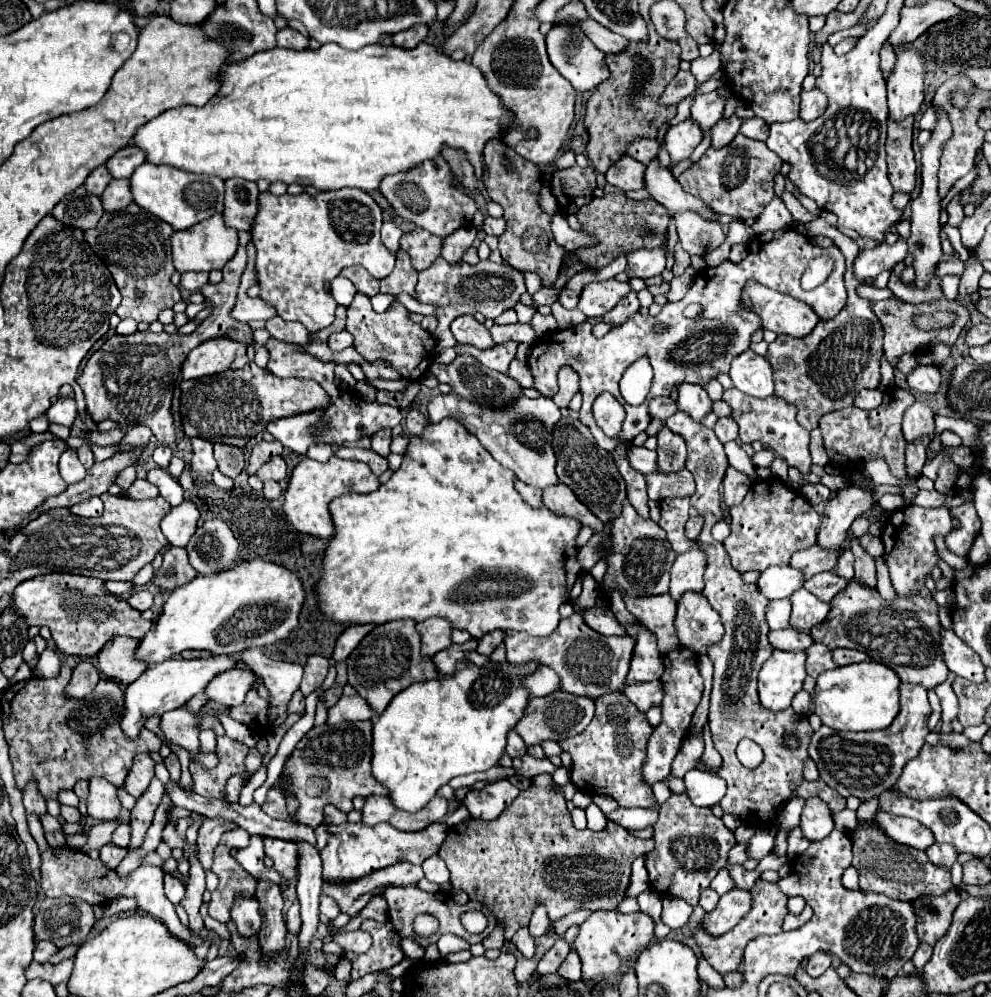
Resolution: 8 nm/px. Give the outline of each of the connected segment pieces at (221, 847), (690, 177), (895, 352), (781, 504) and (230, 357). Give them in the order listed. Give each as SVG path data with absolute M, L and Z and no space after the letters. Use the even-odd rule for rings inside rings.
M239 827L222 835L214 851L213 866L211 866L211 872L219 878L219 886L209 902L209 916L223 924L229 922L229 908L237 894L245 896L255 894L255 878L249 872L245 872L237 862L233 862L229 852L232 841L237 841L238 838L250 838L250 835Z
M737 134L731 144L719 150L707 148L703 158L679 176L679 184L687 194L699 196L715 214L731 214L747 220L757 218L773 200L773 178L781 172L781 164L781 158L765 142Z
M893 298L893 300L881 300L881 302L873 302L873 312L881 318L881 322L883 322L883 332L885 332L885 358L887 358L887 362L893 366L893 368L897 368L897 362L899 362L899 358L903 356L903 354L927 354L927 350L931 352L933 350L933 346L935 344L947 344L947 346L953 346L955 344L955 340L957 340L957 336L961 334L961 330L969 324L969 320L971 320L971 312L969 312L969 308L965 306L965 304L961 304L961 302L955 302L955 304L941 304L941 306L927 306L927 308L923 308L923 306L909 306L909 304L905 304L903 300L899 302L897 298ZM933 310L953 310L953 312L957 312L957 322L951 326L951 328L943 328L943 330L931 330L931 332L921 332L921 330L917 330L917 328L909 328L909 320L911 320L911 314L913 312L933 312Z
M779 478L755 482L743 502L731 508L729 514L731 536L723 544L733 568L739 572L763 572L769 566L789 566L793 552L811 548L817 542L819 514L799 492L783 484Z
M227 338L205 340L205 344L199 344L187 354L185 362L181 364L181 376L183 380L193 380L231 368L243 368L249 362L245 348L247 346L243 342Z

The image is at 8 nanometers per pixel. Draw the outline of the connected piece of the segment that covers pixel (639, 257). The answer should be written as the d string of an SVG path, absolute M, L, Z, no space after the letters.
M639 248L627 256L627 274L629 278L649 278L665 270L665 250L663 248Z

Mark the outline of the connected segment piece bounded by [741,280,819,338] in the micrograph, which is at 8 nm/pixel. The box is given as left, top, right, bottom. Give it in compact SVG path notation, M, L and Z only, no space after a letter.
M755 280L747 282L741 296L743 310L749 310L761 318L763 328L773 330L777 334L789 334L789 336L807 336L815 324L819 322L819 316L811 306L805 302L775 292Z

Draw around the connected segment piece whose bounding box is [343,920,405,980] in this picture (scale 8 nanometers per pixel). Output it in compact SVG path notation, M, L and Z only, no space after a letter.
M365 920L361 928L373 936L373 946L365 954L351 954L351 952L343 954L347 960L351 960L353 978L359 980L369 972L391 968L405 958L399 946L401 936L399 932L395 932L395 928L391 928L389 924L379 924L375 920Z

